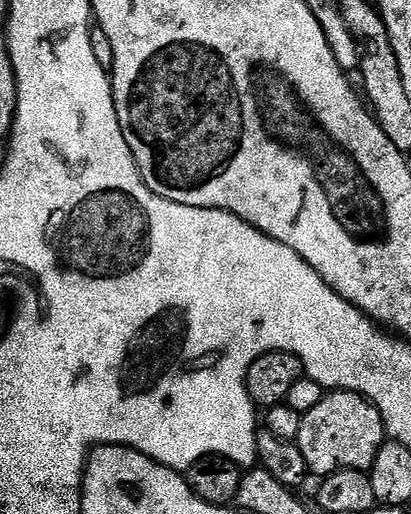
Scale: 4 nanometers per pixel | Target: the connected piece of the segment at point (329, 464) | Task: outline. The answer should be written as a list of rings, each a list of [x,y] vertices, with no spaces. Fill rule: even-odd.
[[[343,391],[325,392],[323,399],[314,407],[314,411],[303,414],[302,427],[298,431],[295,442],[302,451],[302,459],[306,459],[306,467],[313,478],[323,479],[343,469],[371,469],[374,459],[378,459],[378,451],[386,440],[382,415],[372,401],[367,401],[361,393],[345,393]]]

